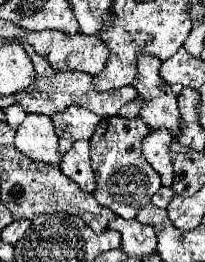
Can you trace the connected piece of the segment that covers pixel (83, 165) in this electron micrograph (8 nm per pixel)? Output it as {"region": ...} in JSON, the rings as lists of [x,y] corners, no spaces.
{"region":[[[84,140],[74,142],[72,148],[62,156],[60,170],[70,180],[74,180],[82,190],[94,192],[94,188],[96,188],[96,176],[94,176],[92,164],[90,164],[90,148],[88,148],[88,142],[84,142]]]}

